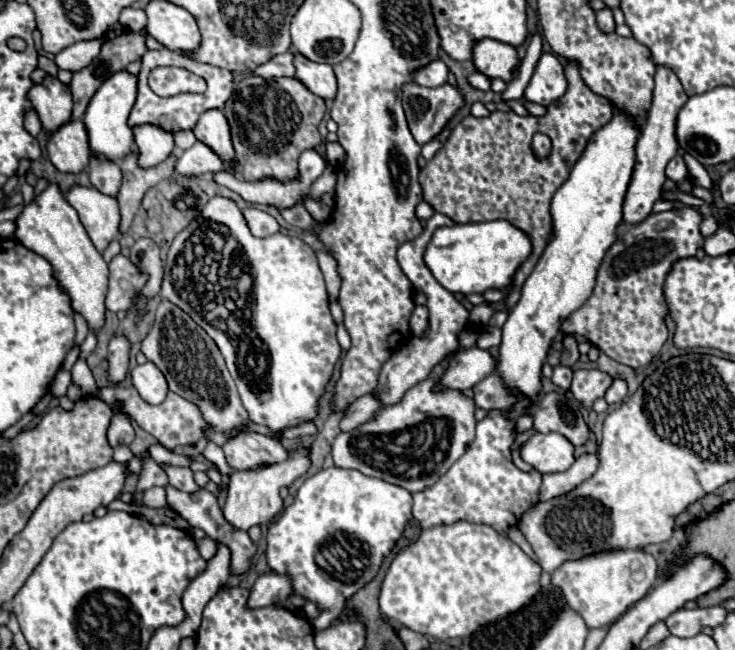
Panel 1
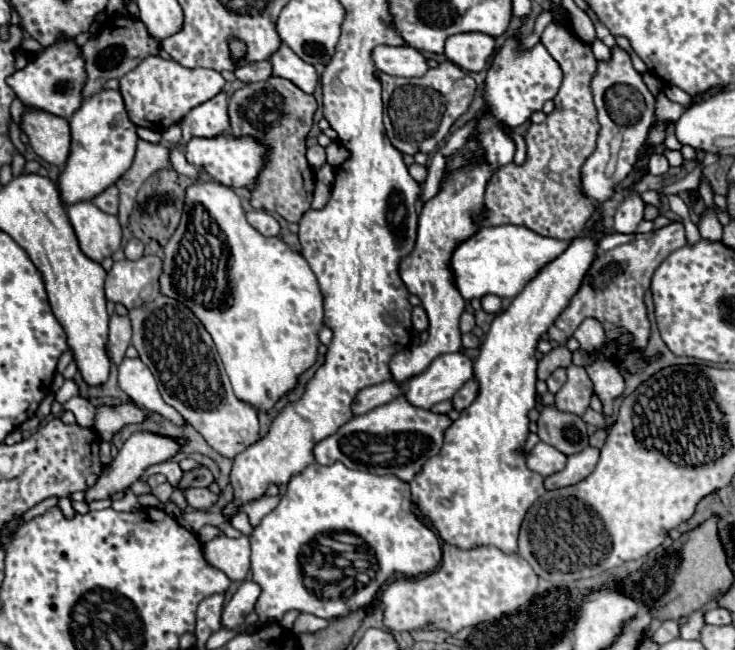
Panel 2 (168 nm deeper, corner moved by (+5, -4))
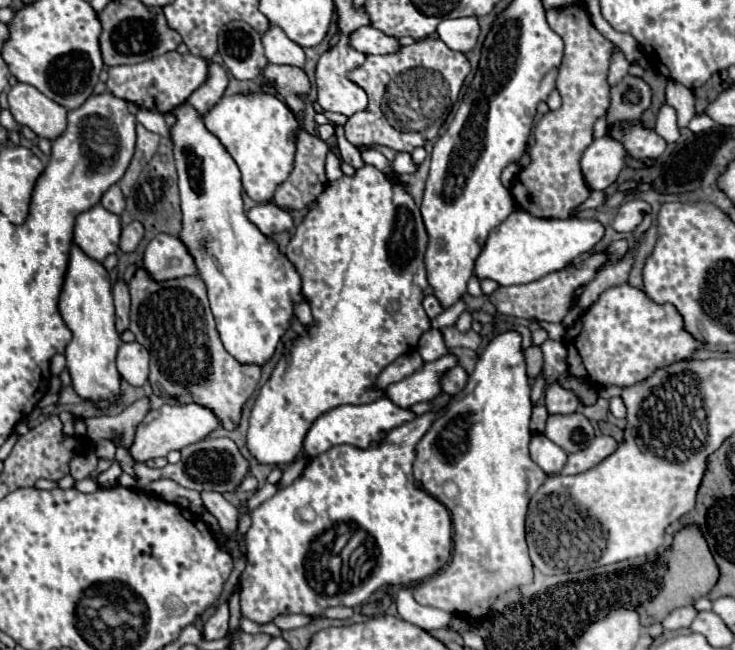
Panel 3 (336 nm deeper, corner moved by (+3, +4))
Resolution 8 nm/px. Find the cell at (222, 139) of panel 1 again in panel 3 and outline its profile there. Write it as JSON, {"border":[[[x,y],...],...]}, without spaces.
{"border":[[[209,60],[209,72],[205,84],[201,84],[189,96],[187,102],[193,104],[199,114],[207,114],[207,108],[211,108],[211,104],[217,104],[223,98],[225,88],[227,88],[227,70],[221,64]]]}

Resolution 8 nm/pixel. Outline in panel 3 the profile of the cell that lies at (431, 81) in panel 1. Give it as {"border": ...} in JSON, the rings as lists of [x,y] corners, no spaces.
{"border":[[[361,26],[349,34],[349,46],[363,54],[383,54],[383,52],[395,52],[395,48],[399,48],[399,40],[371,26]]]}

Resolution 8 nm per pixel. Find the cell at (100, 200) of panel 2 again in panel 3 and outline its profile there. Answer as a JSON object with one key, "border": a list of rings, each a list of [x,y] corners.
{"border":[[[117,184],[111,186],[111,188],[103,194],[101,206],[107,208],[109,212],[113,212],[113,214],[121,214],[121,212],[123,212],[123,208],[125,208],[125,198],[123,198],[123,192],[121,192],[121,188],[119,188]]]}

